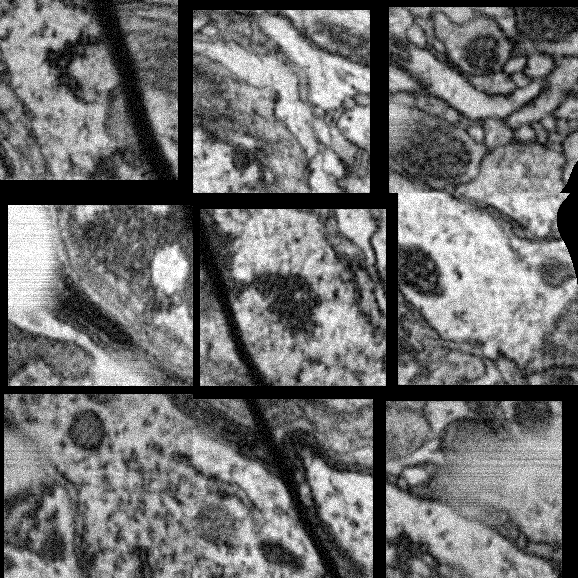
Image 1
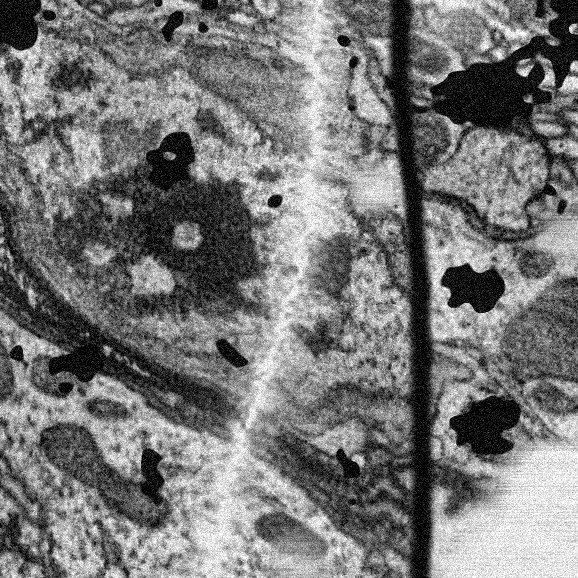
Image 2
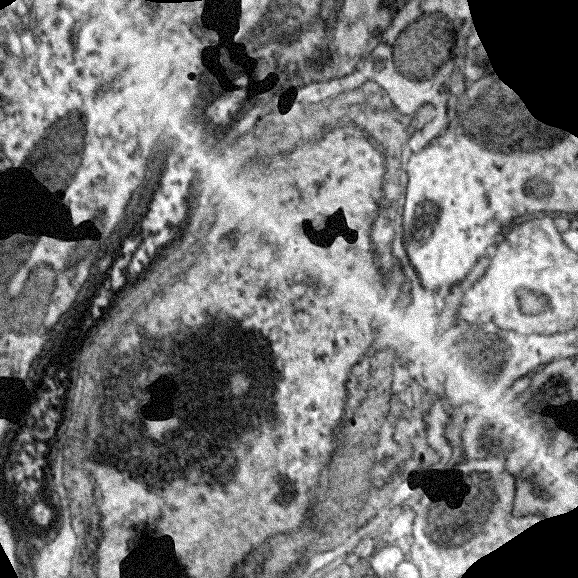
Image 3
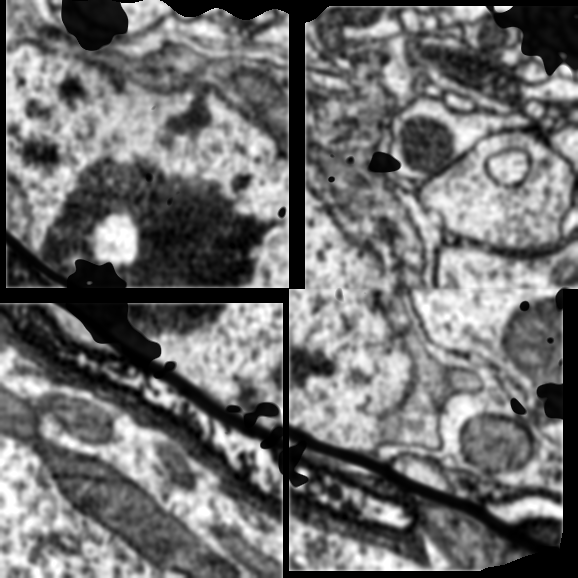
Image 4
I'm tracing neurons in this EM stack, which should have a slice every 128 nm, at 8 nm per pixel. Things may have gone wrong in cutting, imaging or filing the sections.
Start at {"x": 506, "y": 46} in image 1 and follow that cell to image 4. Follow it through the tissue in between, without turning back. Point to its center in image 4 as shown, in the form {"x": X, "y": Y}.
{"x": 495, "y": 33}

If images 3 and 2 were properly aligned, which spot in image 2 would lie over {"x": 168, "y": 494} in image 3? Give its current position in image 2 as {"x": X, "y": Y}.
{"x": 96, "y": 161}

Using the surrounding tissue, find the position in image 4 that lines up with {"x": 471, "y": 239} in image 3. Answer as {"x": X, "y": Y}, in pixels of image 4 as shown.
{"x": 481, "y": 253}

